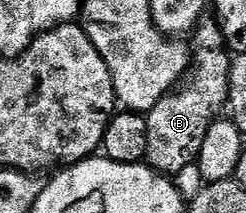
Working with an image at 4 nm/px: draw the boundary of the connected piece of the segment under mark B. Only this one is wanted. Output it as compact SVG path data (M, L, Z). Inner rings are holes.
M212 16L201 18L196 29L191 34L191 68L185 74L180 86L168 93L151 111L145 114L147 119L147 155L144 164L154 169L159 174L173 178L183 167L191 167L197 164L197 156L201 154L203 139L207 139L207 131L213 122L218 120L217 113L226 108L229 99L229 62L230 50L225 44L225 37L221 33L220 25L216 24Z

